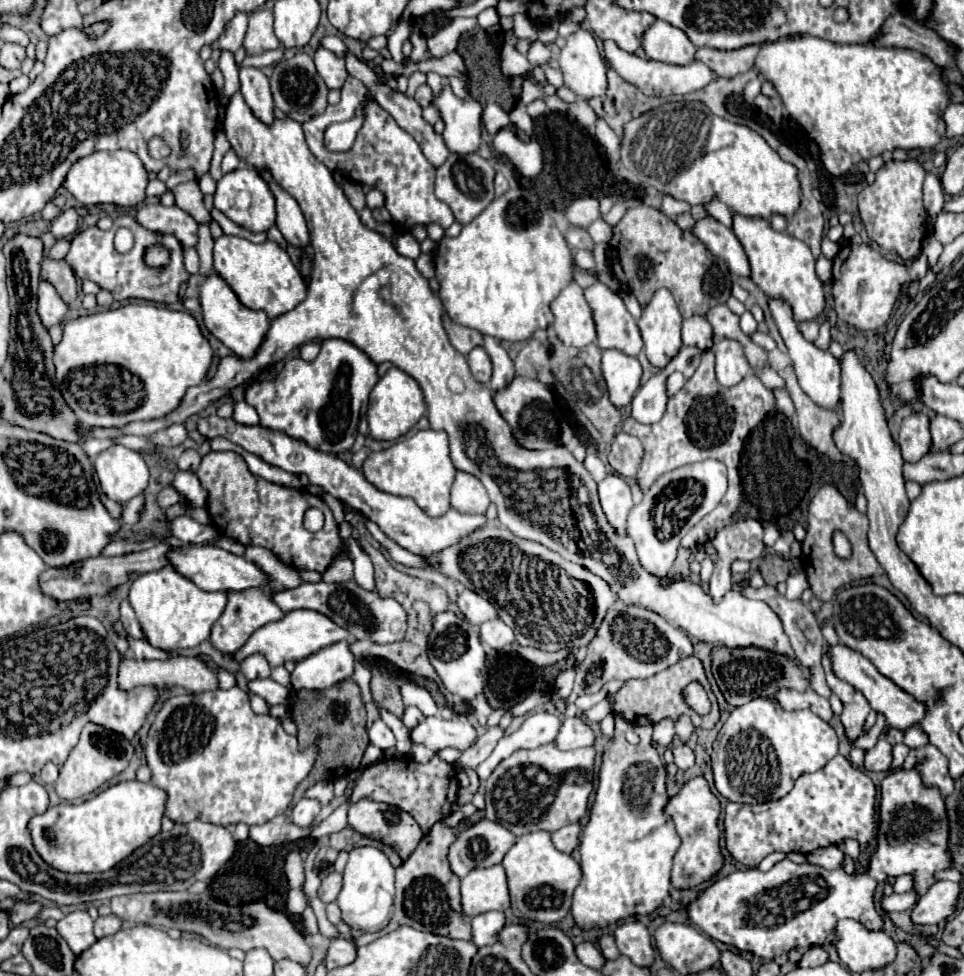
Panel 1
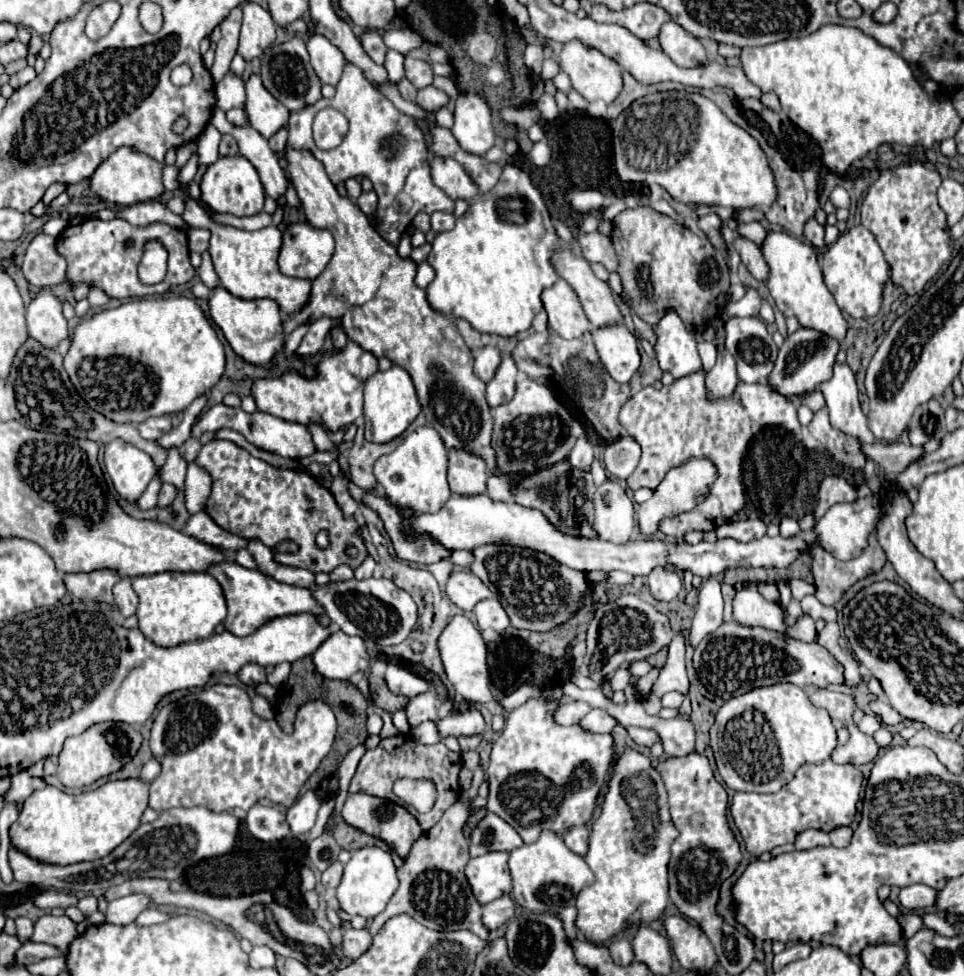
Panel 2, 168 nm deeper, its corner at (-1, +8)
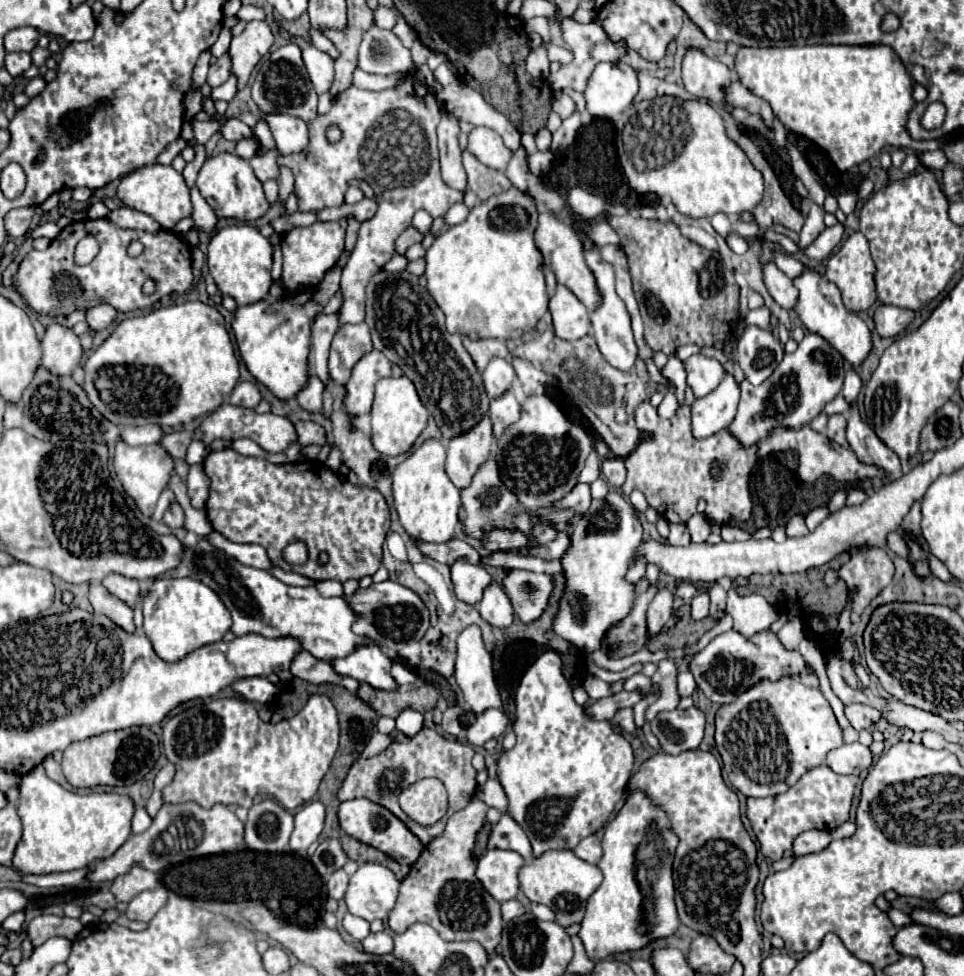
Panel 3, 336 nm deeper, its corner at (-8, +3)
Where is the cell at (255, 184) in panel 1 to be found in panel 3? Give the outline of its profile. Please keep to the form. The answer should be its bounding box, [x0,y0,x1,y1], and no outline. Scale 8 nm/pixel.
[196,153,270,221]

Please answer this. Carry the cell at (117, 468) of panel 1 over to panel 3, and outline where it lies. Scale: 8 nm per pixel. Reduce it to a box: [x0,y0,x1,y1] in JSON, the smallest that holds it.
[114,441,174,517]

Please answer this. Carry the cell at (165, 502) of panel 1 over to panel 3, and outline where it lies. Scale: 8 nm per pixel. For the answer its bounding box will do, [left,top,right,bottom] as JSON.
[164,501,184,529]

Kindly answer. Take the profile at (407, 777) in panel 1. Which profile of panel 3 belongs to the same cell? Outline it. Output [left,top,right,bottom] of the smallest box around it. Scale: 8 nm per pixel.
[338,729,476,845]

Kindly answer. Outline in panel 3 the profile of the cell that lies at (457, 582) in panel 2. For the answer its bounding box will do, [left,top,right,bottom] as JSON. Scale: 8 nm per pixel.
[452,561,492,605]

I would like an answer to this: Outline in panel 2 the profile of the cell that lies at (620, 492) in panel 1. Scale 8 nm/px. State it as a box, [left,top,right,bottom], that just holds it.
[593,480,635,544]

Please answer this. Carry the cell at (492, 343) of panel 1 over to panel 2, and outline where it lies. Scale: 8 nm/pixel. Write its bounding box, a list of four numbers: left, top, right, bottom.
[487,356,517,408]

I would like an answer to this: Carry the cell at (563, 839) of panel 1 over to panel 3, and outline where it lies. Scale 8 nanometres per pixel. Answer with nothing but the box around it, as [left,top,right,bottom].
[572,835,602,865]

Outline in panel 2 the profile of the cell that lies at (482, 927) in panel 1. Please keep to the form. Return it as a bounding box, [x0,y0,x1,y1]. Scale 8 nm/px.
[483,896,515,930]

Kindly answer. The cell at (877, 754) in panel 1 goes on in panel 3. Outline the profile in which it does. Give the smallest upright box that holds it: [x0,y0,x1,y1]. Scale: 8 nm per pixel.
[826,741,872,775]

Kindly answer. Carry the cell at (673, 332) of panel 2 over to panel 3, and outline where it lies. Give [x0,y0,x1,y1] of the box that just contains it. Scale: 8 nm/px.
[684,353,724,397]

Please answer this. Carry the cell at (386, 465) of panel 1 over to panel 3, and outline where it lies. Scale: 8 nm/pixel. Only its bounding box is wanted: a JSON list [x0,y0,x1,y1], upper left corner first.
[392,439,462,543]

